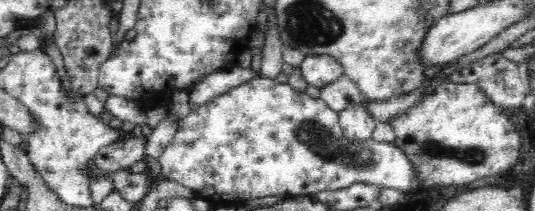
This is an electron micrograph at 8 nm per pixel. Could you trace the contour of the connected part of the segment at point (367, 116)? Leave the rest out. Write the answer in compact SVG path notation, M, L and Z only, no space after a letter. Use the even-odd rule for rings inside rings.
M364 105L345 107L338 117L343 134L347 139L355 141L371 139L371 133L375 128L375 119Z

